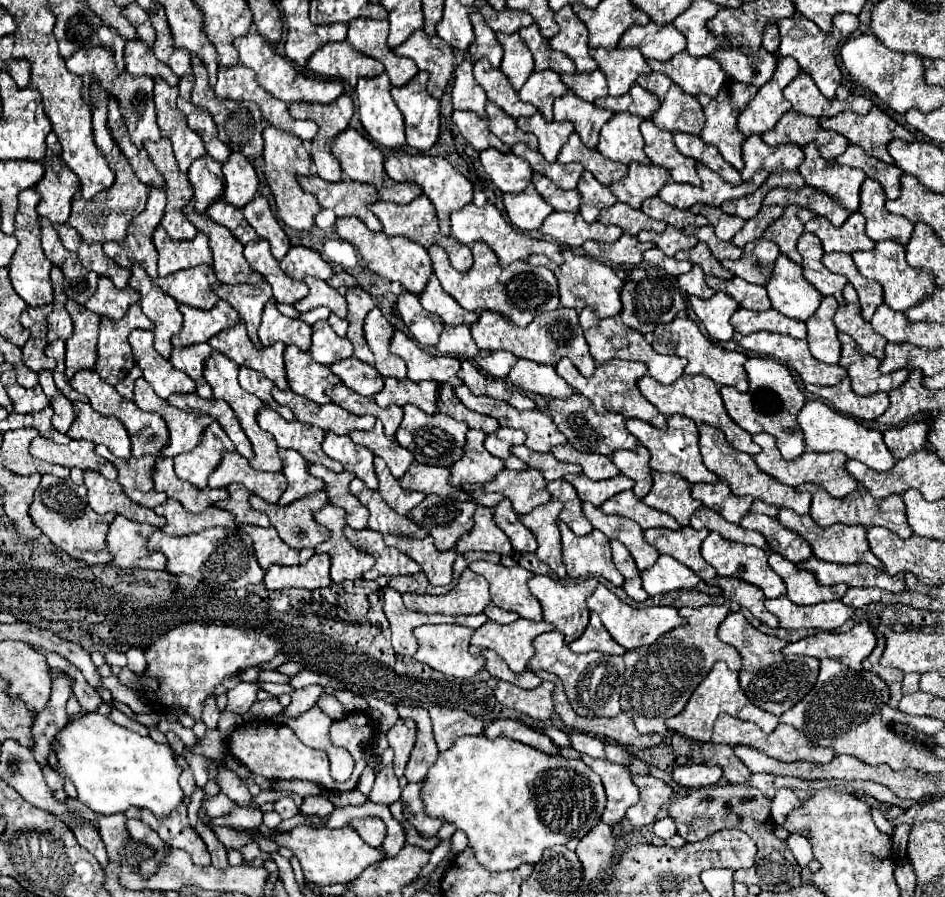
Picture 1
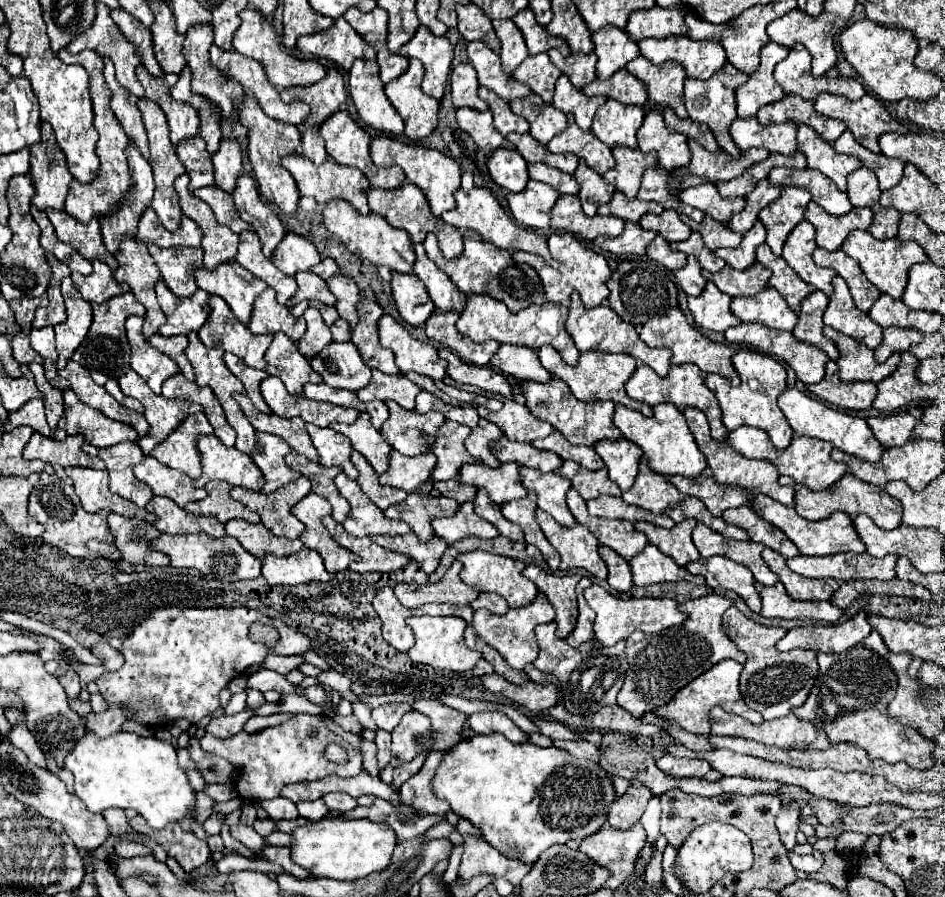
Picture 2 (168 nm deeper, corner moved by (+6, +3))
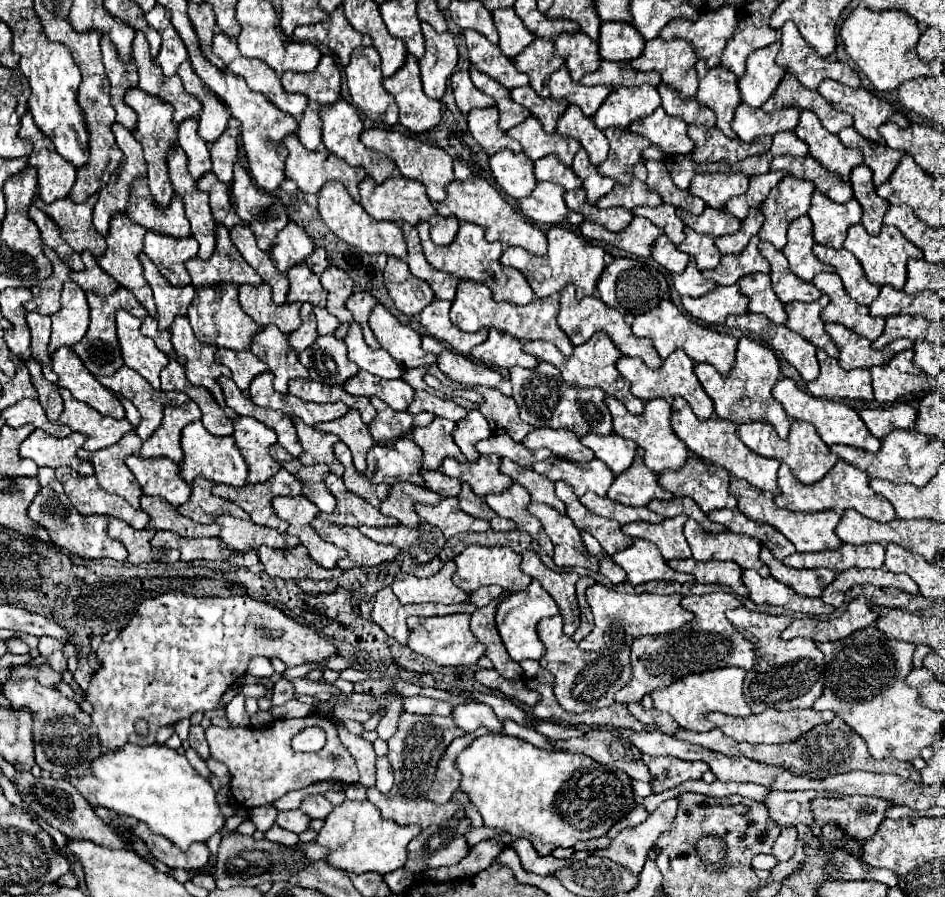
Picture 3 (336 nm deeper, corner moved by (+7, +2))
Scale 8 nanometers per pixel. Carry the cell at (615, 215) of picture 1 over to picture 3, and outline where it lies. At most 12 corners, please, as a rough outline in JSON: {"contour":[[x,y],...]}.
{"contour":[[640,180],[616,184],[596,206],[658,206],[662,198]]}

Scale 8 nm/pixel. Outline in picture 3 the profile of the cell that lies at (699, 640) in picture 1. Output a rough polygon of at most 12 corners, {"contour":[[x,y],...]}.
{"contour":[[728,592],[686,596],[694,620],[634,642],[616,702],[686,674],[750,670],[754,644],[726,618]]}

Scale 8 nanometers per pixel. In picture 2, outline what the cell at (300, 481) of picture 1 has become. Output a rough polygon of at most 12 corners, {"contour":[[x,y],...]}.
{"contour":[[257,433],[253,461],[267,479],[269,495],[301,477],[285,463],[291,447],[283,439]]}

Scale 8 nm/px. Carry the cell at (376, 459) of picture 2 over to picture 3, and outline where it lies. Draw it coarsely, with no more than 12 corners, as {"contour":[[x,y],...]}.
{"contour":[[352,408],[346,416],[320,422],[316,430],[336,434],[352,452],[358,472],[374,446],[370,430]]}

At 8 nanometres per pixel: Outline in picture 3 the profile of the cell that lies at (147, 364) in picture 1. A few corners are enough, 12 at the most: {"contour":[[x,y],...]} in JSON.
{"contour":[[116,312],[116,336],[126,366],[154,388],[168,356],[140,334],[142,320]]}

